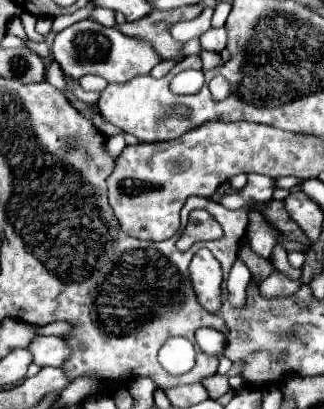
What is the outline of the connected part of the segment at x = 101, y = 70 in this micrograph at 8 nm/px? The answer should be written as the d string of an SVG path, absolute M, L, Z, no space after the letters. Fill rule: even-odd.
M91 18L75 22L59 32L53 40L51 54L61 64L65 76L73 80L79 80L87 74L97 74L103 76L107 82L127 82L139 74L149 74L153 66L163 62L163 58L157 56L147 40L125 36L117 28L105 28Z

